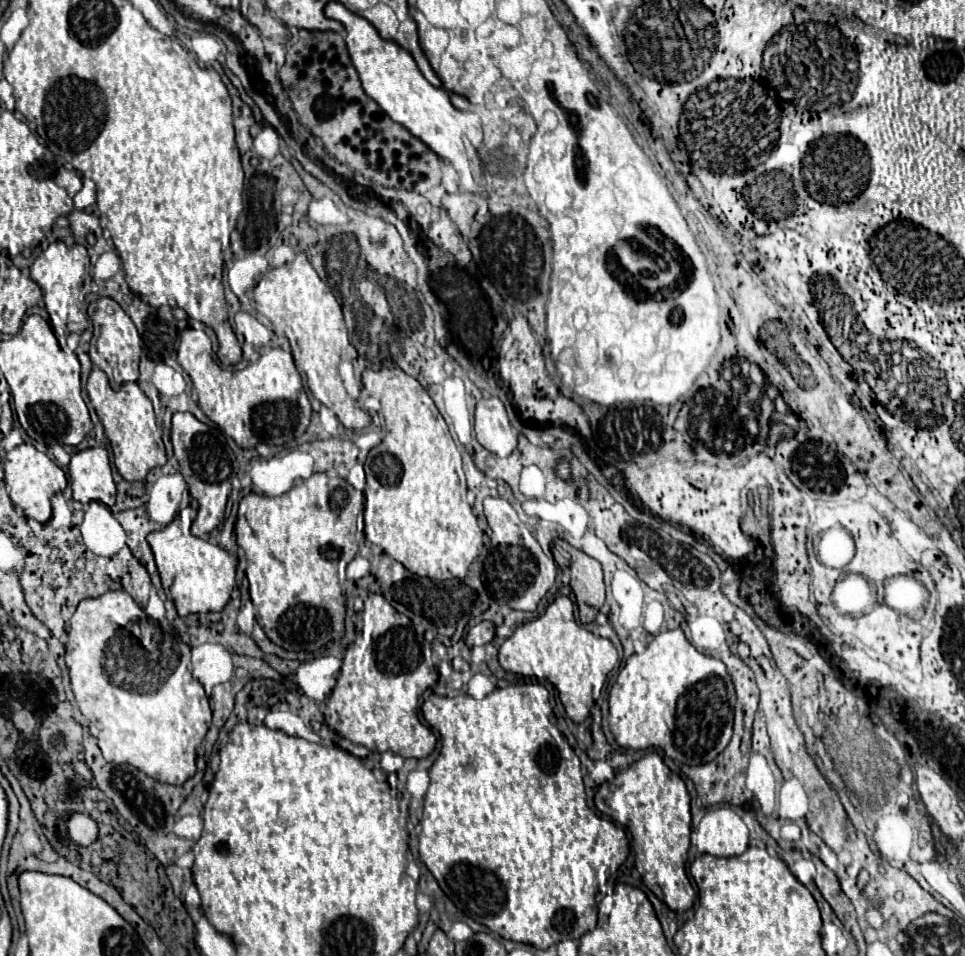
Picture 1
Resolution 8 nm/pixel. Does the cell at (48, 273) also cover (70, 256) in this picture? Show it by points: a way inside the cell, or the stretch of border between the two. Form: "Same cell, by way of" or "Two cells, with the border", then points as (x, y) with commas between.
Same cell, by way of (59, 265)

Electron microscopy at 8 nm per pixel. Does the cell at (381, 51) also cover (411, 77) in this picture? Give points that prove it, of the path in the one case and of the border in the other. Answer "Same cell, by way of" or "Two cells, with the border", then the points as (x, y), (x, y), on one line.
Same cell, by way of (385, 66)

